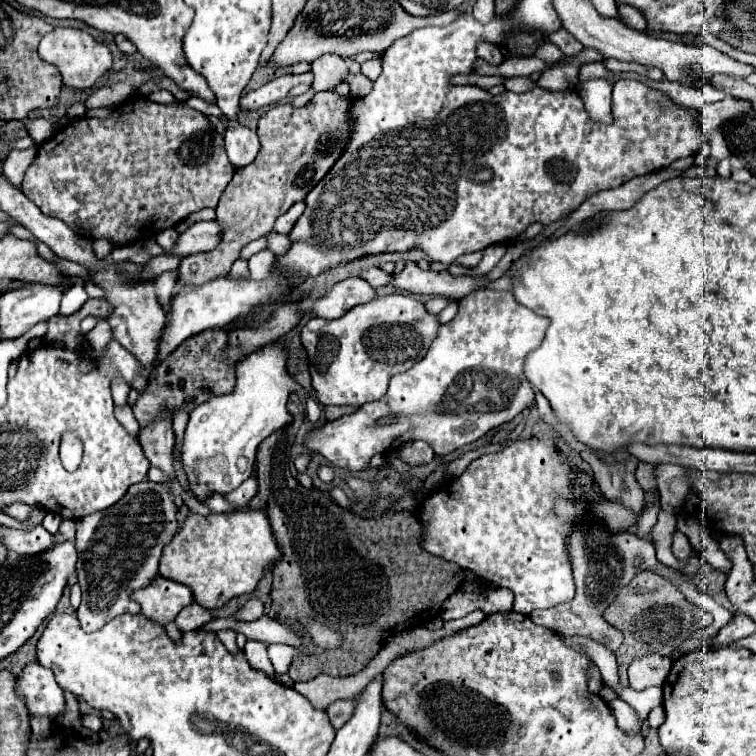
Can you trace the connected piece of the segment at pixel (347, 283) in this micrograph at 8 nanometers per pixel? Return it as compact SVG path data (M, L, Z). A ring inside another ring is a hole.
M348 277L336 285L332 285L326 295L318 297L312 305L312 315L324 317L324 319L338 319L354 305L360 305L368 299L372 299L374 289L360 277Z

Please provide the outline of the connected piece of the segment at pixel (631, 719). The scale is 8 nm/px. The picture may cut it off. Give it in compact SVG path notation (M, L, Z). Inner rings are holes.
M610 701L610 707L612 707L612 711L616 715L616 721L622 727L622 731L626 731L626 733L638 733L640 731L640 723L638 723L632 707L628 707L628 703Z

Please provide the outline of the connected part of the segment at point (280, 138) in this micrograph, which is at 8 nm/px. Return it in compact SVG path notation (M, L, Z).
M326 91L316 93L304 107L296 109L288 103L280 103L260 117L260 153L250 165L236 169L234 179L228 183L216 207L216 221L222 227L222 239L216 249L182 259L182 285L200 285L216 275L226 275L246 243L264 237L272 231L278 215L286 213L292 203L304 201L304 195L308 195L308 191L328 173L336 155L340 155L344 131L348 131L348 123L344 123L344 107L348 107L350 101L352 97L340 97Z

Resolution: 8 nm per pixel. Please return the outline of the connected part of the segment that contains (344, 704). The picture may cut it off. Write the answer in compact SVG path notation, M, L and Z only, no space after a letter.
M356 699L336 701L336 703L332 703L332 705L326 709L326 713L328 713L330 723L332 723L334 729L340 729L340 727L352 717L352 707L354 707L354 703L356 703Z

